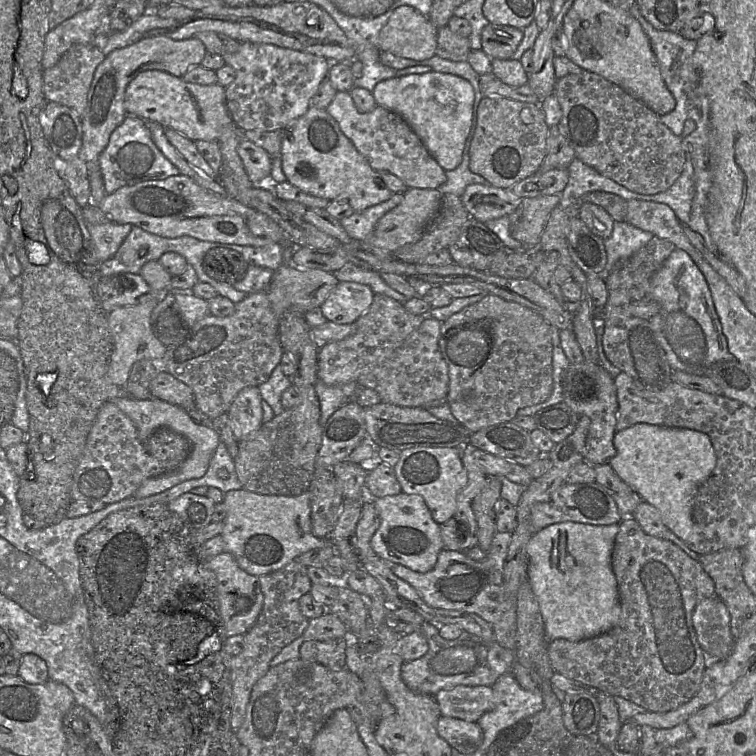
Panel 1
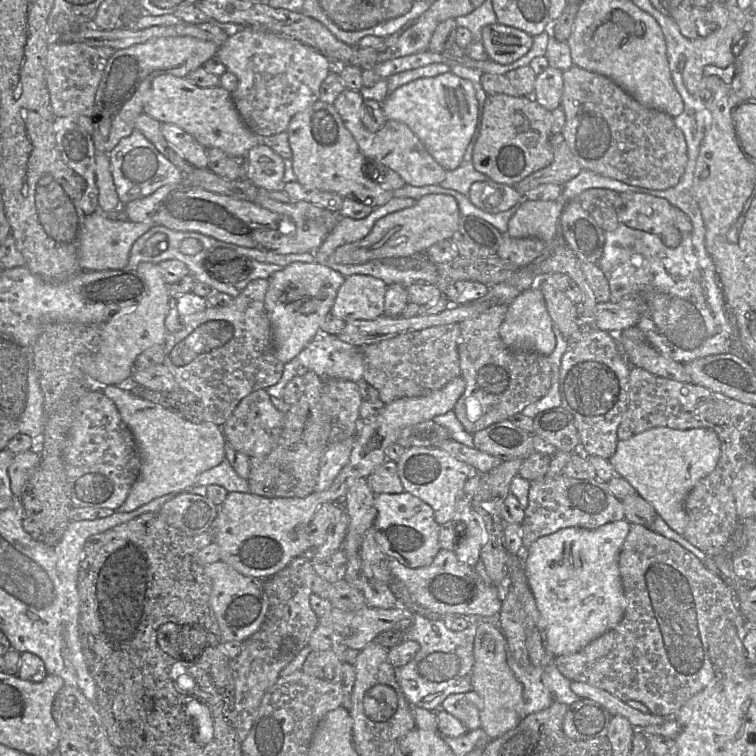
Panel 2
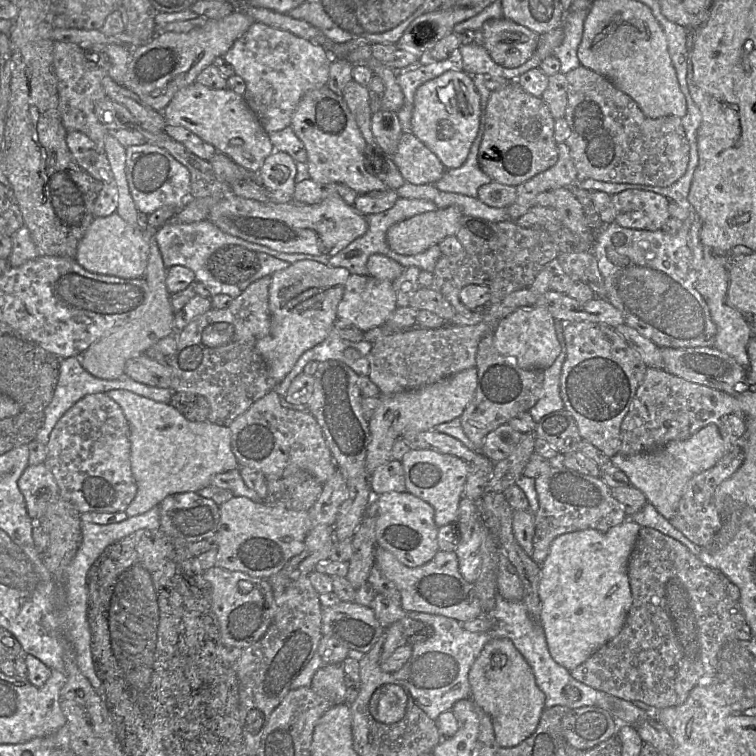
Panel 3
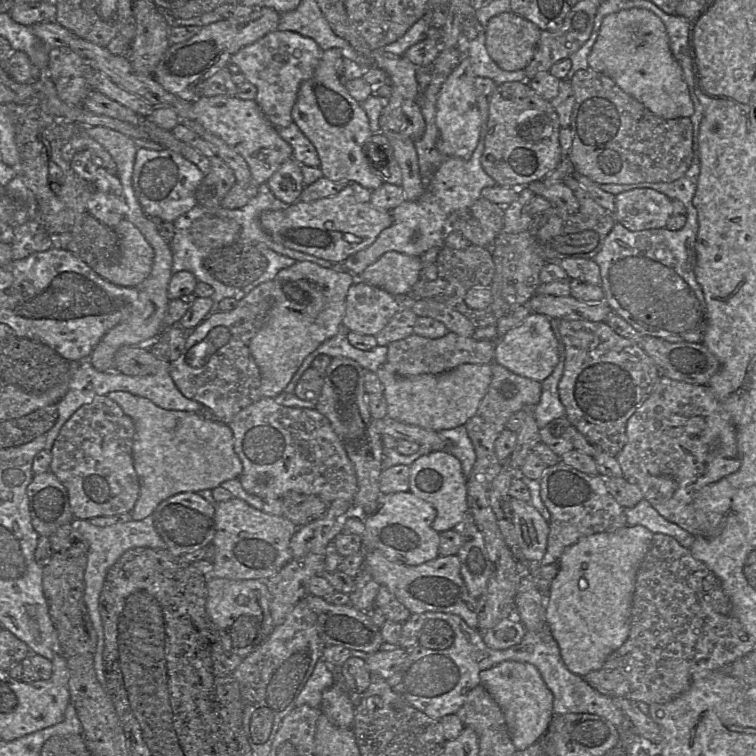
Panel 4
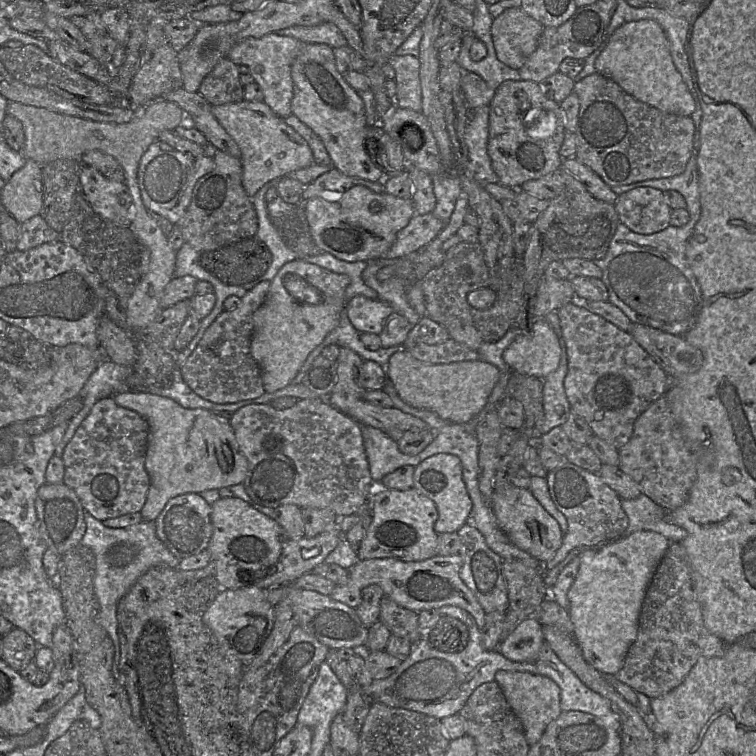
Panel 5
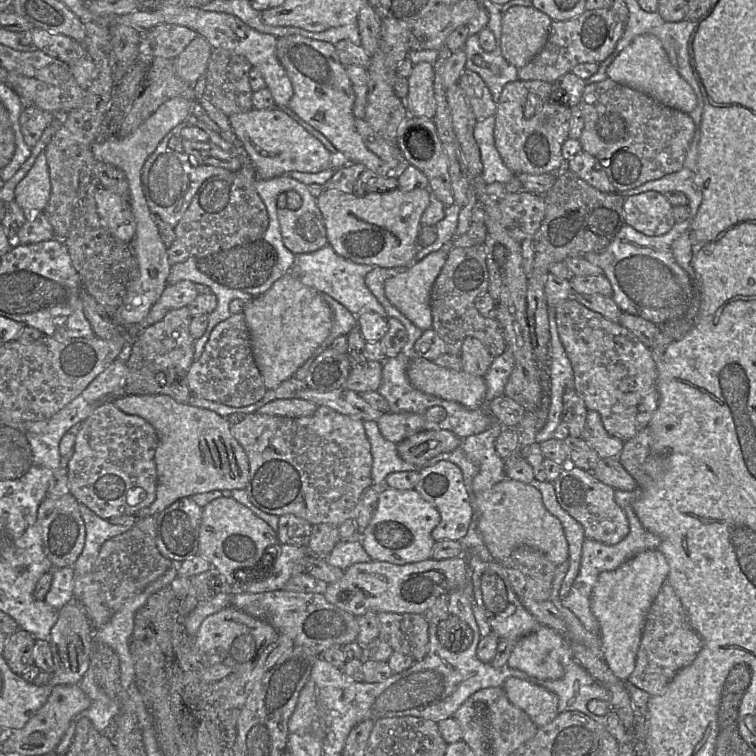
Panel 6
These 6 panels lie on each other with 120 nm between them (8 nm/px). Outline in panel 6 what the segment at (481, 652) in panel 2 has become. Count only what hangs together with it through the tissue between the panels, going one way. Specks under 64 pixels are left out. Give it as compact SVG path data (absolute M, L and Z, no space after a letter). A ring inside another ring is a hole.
M509 677L502 689L509 701L524 711L539 728L553 721L559 714L558 696L542 686Z

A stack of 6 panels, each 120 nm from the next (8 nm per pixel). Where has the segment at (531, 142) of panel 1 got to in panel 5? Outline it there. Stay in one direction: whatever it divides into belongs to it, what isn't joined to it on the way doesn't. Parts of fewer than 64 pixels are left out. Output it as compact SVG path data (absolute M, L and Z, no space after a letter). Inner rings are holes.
M507 80L495 90L492 101L489 104L489 138L488 155L494 172L500 180L500 184L521 189L524 182L541 178L553 172L559 172L563 159L560 156L560 148L564 140L566 129L565 113L560 104L544 95L539 83L526 80ZM520 97L527 100L529 108L521 114Z

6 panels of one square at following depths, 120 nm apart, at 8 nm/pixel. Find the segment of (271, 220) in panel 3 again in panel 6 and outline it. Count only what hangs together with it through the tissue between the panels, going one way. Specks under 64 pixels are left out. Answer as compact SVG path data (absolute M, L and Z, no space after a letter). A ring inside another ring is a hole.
M396 188L362 196L330 189L316 199L328 244L337 254L358 264L391 268L408 267L414 262L421 216L429 205L430 196L429 188L409 192Z

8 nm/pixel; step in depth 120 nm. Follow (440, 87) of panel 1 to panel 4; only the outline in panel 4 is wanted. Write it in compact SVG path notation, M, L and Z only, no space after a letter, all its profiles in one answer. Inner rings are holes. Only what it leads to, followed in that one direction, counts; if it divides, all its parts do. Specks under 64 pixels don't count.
M462 57L457 67L442 84L436 101L436 125L438 139L436 147L445 157L470 159L480 137L480 112L475 96L474 80L470 58Z

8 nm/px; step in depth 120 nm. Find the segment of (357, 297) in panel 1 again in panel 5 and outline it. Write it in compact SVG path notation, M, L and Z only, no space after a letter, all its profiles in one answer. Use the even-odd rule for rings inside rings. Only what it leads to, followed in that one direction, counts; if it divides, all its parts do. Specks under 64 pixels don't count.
M355 296L346 304L348 318L360 333L380 335L386 319L394 311L380 299Z

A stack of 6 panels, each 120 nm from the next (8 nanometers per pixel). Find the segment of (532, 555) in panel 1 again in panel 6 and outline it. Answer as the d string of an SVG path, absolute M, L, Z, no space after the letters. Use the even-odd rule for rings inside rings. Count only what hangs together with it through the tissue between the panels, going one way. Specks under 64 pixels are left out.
M654 549L640 552L619 568L598 576L591 594L591 610L600 625L602 658L621 681L626 682L635 668L646 616L668 573L665 556Z

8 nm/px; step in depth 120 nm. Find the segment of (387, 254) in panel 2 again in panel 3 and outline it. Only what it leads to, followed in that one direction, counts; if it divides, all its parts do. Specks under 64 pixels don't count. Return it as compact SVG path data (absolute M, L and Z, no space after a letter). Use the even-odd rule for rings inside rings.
M455 205L418 214L392 225L386 240L397 254L417 255L446 237L456 236L462 217L461 209Z

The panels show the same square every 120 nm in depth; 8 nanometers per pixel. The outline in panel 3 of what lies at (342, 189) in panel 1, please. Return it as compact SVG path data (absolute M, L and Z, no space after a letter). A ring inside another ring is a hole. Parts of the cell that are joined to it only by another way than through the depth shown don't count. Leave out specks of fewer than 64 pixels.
M327 85L304 94L292 115L290 126L305 146L306 164L313 181L343 184L358 195L374 196L388 189L383 181L365 170L367 143L343 96L335 94Z

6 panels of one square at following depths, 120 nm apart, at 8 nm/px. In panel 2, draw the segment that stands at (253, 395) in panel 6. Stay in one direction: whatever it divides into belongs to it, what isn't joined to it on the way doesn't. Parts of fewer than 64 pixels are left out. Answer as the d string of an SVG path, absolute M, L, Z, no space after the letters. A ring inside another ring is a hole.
M255 279L228 305L207 307L201 312L185 316L179 329L167 334L163 364L180 389L191 392L201 401L205 423L222 427L245 396L258 389L265 390L281 379L284 364L274 353L271 324L265 308L268 289L268 279Z

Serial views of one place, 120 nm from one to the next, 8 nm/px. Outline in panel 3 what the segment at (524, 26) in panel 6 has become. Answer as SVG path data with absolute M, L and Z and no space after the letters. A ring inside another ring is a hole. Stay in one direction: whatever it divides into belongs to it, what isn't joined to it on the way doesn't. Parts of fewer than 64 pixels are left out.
M506 18L490 19L481 28L484 48L504 68L516 68L535 53L539 35Z

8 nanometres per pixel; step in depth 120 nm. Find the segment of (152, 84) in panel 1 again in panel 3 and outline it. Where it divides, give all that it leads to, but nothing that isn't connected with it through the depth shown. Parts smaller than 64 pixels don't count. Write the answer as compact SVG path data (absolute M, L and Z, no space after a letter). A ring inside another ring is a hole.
M194 82L179 89L161 113L166 123L190 130L253 174L258 173L265 159L275 151L268 133L243 96L227 88L211 89Z

